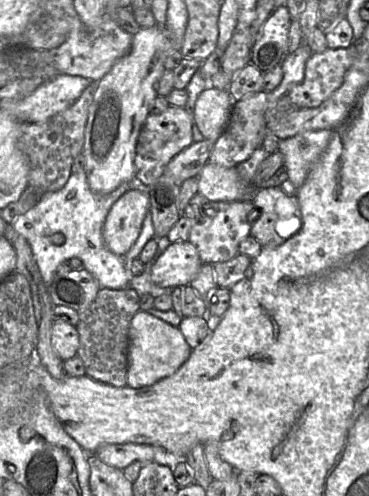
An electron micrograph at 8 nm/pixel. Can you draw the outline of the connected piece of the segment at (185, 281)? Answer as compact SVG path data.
M186 240L171 243L149 264L151 279L157 286L174 288L190 285L204 263L196 247Z

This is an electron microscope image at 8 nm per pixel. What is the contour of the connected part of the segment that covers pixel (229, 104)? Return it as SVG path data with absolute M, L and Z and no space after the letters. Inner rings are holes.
M206 88L198 96L193 118L205 139L215 142L230 118L234 100L228 90Z

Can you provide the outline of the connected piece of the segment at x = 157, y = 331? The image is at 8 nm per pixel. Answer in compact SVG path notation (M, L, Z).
M139 311L129 327L127 386L142 388L173 375L192 352L179 327L174 327L148 312Z

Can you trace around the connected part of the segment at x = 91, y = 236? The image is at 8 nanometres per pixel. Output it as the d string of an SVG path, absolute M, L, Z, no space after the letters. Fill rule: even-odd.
M86 172L71 174L62 189L45 193L40 202L19 216L11 225L30 244L42 283L49 285L52 282L58 266L63 261L79 258L84 263L84 269L93 275L101 289L128 288L130 278L133 276L129 271L132 262L138 259L146 243L155 238L150 208L137 240L124 256L118 256L107 248L103 240L102 228L112 205L119 197L132 189L145 190L148 187L134 179L121 184L109 194L100 195L90 189Z

